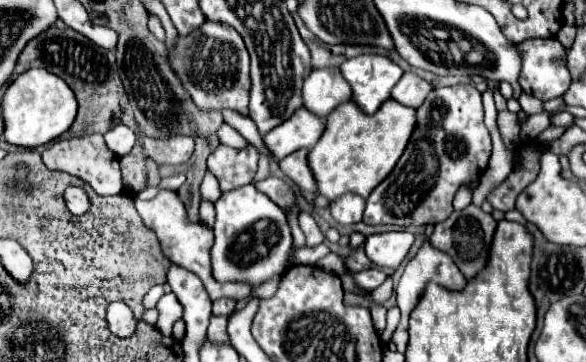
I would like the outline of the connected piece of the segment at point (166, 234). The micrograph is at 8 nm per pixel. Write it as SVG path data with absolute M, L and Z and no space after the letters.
M160 189L160 193L150 201L136 199L136 209L138 209L138 215L142 217L144 225L156 233L166 259L172 265L178 265L178 267L184 267L184 269L196 273L202 279L212 301L222 299L222 297L241 300L249 295L251 288L245 283L218 283L212 277L212 269L210 269L210 247L214 243L212 229L208 229L204 223L192 223L188 219L188 211L186 211L184 203L178 199L178 195L174 191Z

